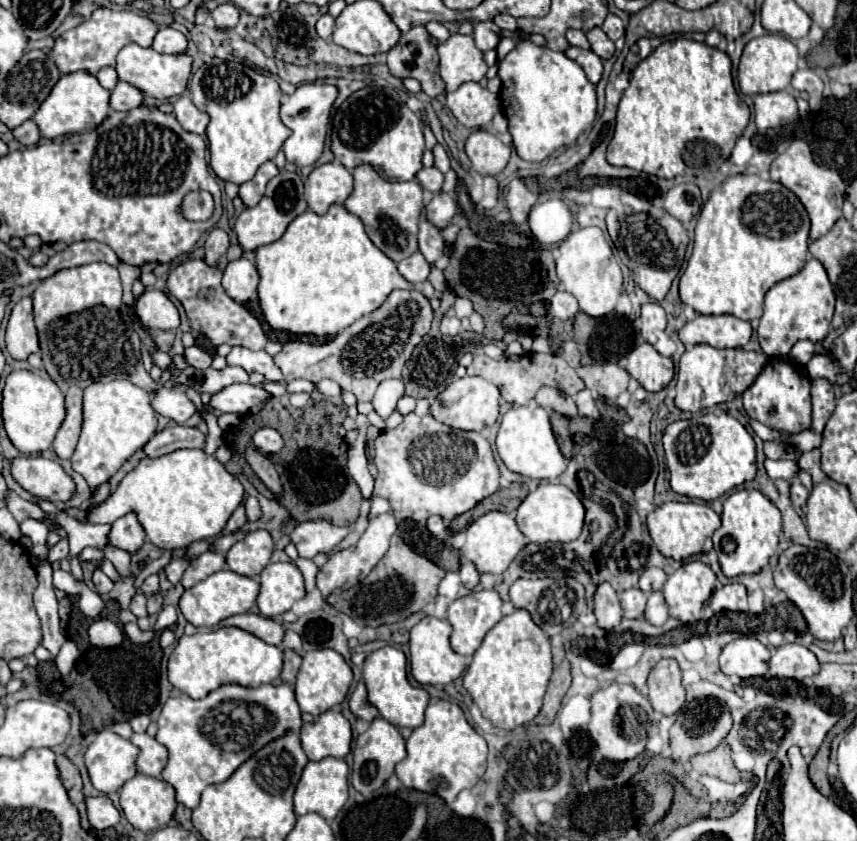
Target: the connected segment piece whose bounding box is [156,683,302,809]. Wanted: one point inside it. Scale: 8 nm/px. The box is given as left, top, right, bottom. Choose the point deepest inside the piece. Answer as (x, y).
(207, 740)

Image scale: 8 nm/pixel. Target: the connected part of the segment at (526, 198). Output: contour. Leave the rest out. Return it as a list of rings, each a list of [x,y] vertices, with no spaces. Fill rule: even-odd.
[[[516,177],[510,181],[508,191],[506,191],[506,205],[508,205],[512,221],[516,225],[522,225],[528,219],[528,213],[536,201],[538,201],[538,195],[530,193],[522,179]]]

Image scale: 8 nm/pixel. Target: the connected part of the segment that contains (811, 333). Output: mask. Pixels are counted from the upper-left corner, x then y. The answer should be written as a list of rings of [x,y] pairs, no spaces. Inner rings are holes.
[[[810,257],[804,269],[780,283],[776,283],[764,297],[764,315],[758,325],[758,341],[768,357],[786,357],[792,345],[800,339],[812,343],[822,341],[830,331],[834,313],[834,291],[822,263]]]

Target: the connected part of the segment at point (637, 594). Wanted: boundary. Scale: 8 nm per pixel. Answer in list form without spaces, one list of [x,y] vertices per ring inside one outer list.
[[[628,589],[620,593],[620,605],[624,609],[626,619],[640,619],[644,615],[648,595],[642,593],[640,589]]]

